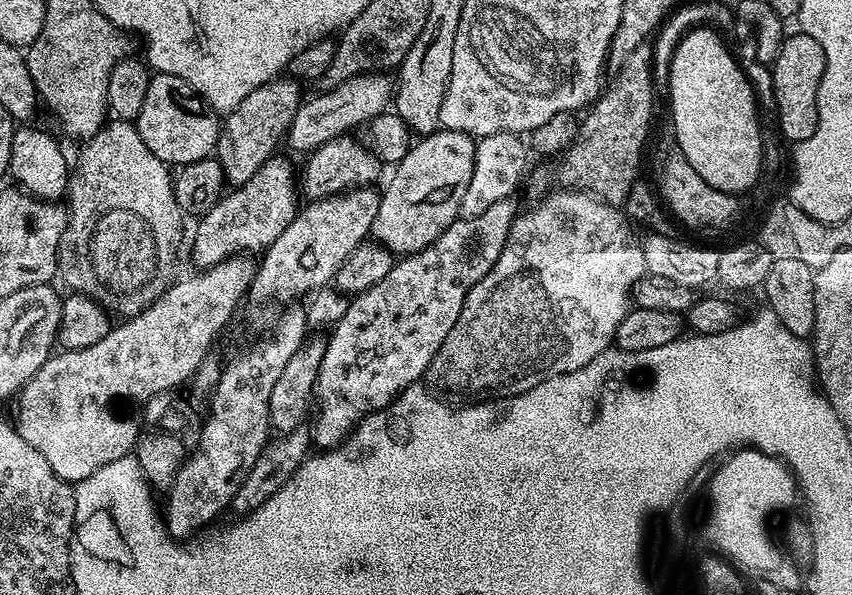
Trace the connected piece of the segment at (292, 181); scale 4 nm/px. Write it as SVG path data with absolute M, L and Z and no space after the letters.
M280 154L273 155L260 167L258 174L250 178L250 182L221 195L220 201L195 221L196 233L192 236L193 269L213 268L231 256L263 253L296 217L296 196L298 200L298 180L295 175L292 177L291 162L283 160Z

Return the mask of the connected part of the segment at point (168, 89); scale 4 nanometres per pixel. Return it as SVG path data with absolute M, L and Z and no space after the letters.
M156 72L152 76L150 86L146 86L142 110L134 123L142 142L146 142L146 150L169 166L209 159L216 151L222 127L221 117L185 80L165 72Z

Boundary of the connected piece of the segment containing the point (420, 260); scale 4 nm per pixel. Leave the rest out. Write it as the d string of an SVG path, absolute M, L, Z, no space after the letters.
M507 196L502 202L494 202L494 206L482 210L482 214L457 218L445 232L434 238L434 242L430 242L430 246L397 259L382 282L349 299L348 309L327 333L326 354L322 354L322 366L318 366L314 419L310 424L312 442L317 449L338 447L360 421L372 412L387 408L405 390L413 387L419 376L421 379L427 373L434 354L438 354L442 342L446 342L446 334L454 330L458 314L462 314L466 294L470 294L472 287L482 282L482 278L490 274L494 262L498 262L498 254L502 254L502 246L506 246L506 238L518 215L514 201L512 196Z

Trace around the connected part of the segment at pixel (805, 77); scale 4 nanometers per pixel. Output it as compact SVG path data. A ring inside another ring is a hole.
M796 30L794 34L785 35L782 46L778 50L776 60L770 65L772 72L772 96L776 99L776 120L780 123L780 132L791 142L799 142L810 138L818 126L818 86L822 82L822 74L826 70L826 54L822 54L822 46L810 34Z

